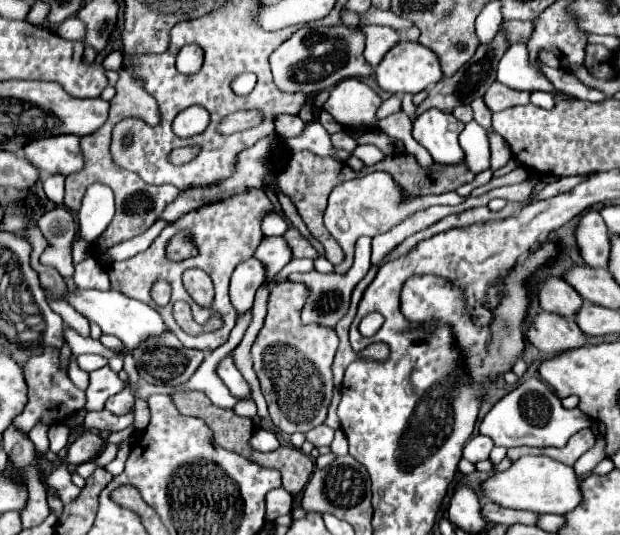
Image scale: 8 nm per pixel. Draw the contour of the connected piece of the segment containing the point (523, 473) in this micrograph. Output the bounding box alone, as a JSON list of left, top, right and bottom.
[482,457,580,513]

